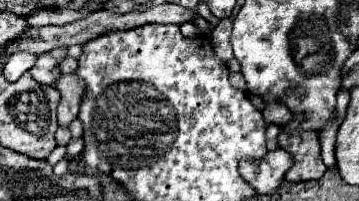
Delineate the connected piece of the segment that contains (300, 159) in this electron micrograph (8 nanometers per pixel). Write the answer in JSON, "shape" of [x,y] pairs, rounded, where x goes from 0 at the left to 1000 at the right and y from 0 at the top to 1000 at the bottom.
{"shape":[[[825,637],[808,677],[780,657],[774,726],[819,786],[819,816],[797,856],[791,896],[886,896],[908,856],[908,826],[891,786],[891,697],[880,657],[847,657],[841,637]]]}

